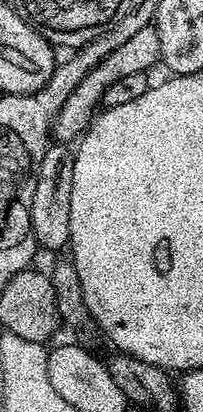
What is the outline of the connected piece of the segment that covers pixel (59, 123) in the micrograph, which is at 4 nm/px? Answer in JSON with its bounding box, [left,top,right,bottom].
[52,26,160,142]

